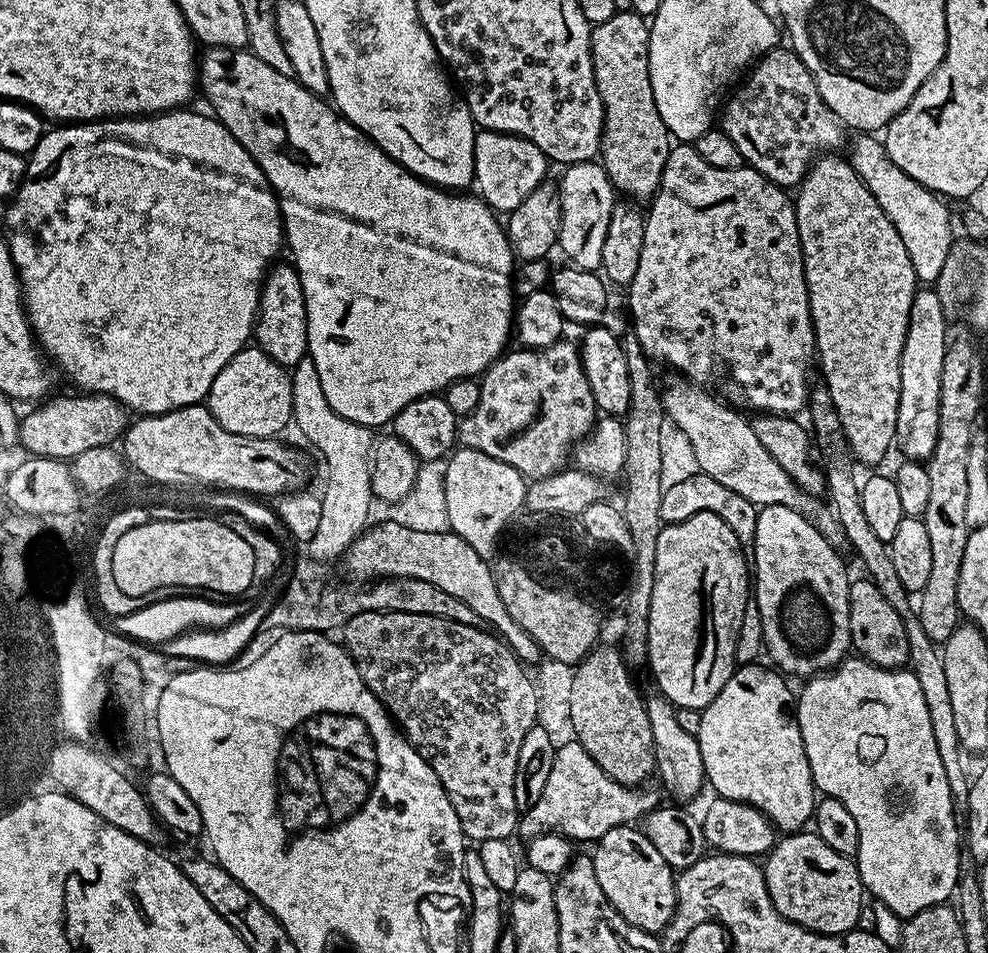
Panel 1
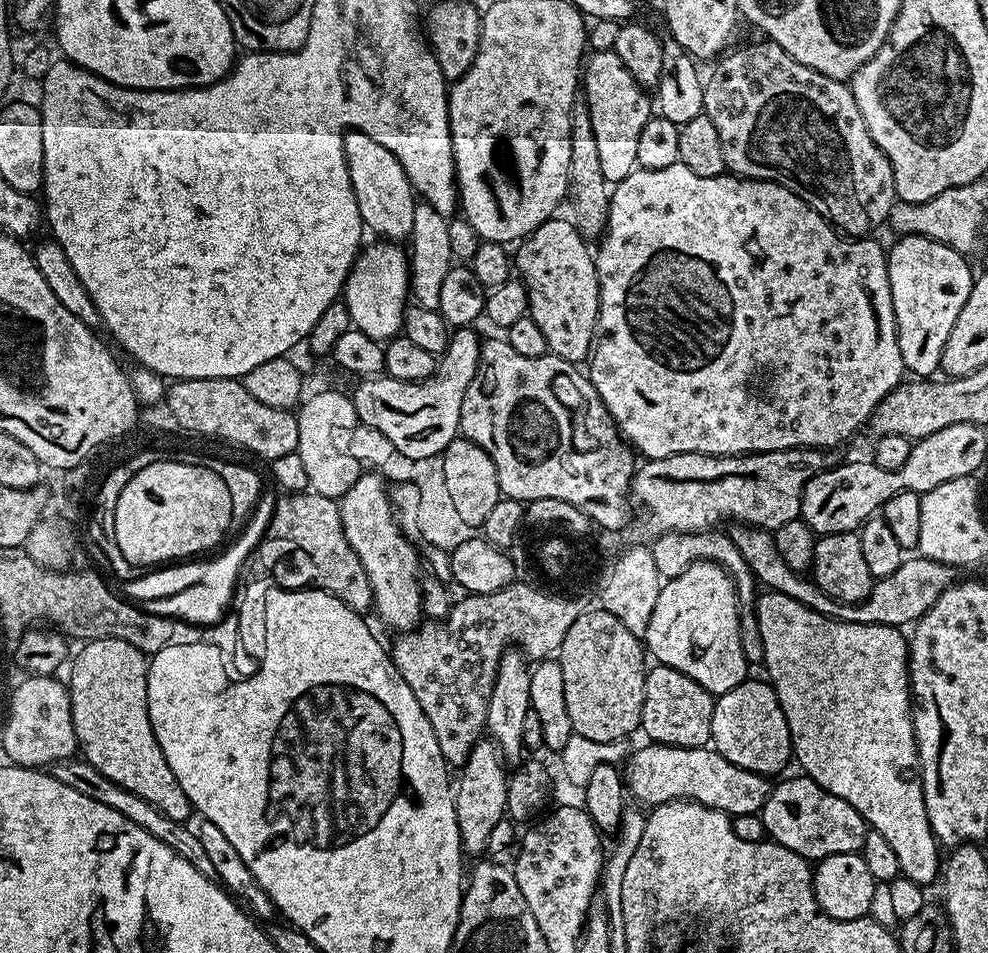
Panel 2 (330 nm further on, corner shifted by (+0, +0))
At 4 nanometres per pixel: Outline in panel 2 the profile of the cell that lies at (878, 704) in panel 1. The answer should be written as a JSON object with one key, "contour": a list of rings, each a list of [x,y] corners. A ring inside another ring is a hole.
{"contour":[[[765,591],[757,599],[756,617],[758,618],[758,630],[762,634],[762,650],[764,651],[762,668],[763,671],[768,671],[767,683],[771,684],[774,694],[778,698],[778,706],[782,706],[782,714],[786,718],[786,726],[790,730],[792,739],[792,755],[795,763],[800,763],[799,771],[803,775],[809,776],[814,782],[818,782],[818,786],[822,786],[822,790],[834,794],[834,798],[842,798],[842,802],[850,802],[850,806],[854,806],[854,810],[858,810],[858,814],[862,814],[869,829],[882,834],[882,838],[886,838],[886,842],[890,842],[890,847],[894,850],[894,858],[898,858],[898,866],[902,875],[921,886],[929,886],[928,884],[934,883],[942,872],[942,854],[940,856],[941,849],[936,843],[936,835],[933,834],[928,821],[924,791],[920,785],[916,735],[912,725],[912,693],[908,682],[909,641],[906,639],[905,633],[899,628],[881,624],[851,624],[833,620],[831,616],[823,616],[802,606],[802,602],[798,602],[794,598],[786,598],[786,594],[769,591]]]}

